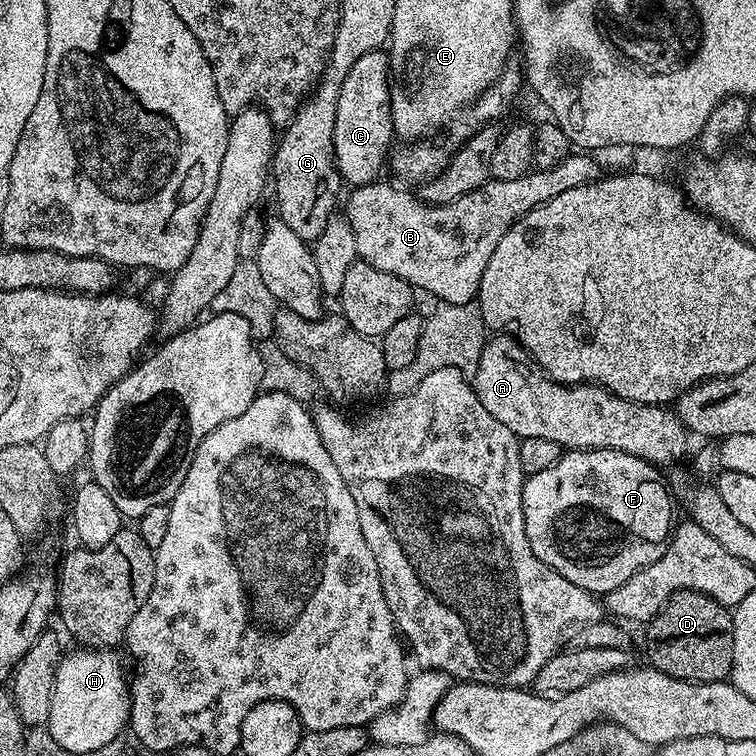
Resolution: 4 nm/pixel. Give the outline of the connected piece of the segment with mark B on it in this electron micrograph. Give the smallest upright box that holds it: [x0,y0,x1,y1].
[346,154,602,304]

